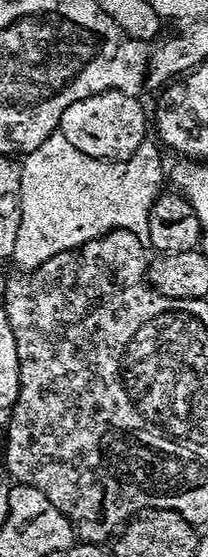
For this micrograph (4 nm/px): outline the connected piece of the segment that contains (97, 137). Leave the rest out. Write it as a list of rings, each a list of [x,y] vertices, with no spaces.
[[[102,92],[81,102],[73,102],[59,119],[58,135],[65,138],[74,148],[80,148],[88,156],[96,158],[131,158],[147,140],[147,131],[152,131],[153,124],[149,112],[143,109],[141,101],[131,92]]]

